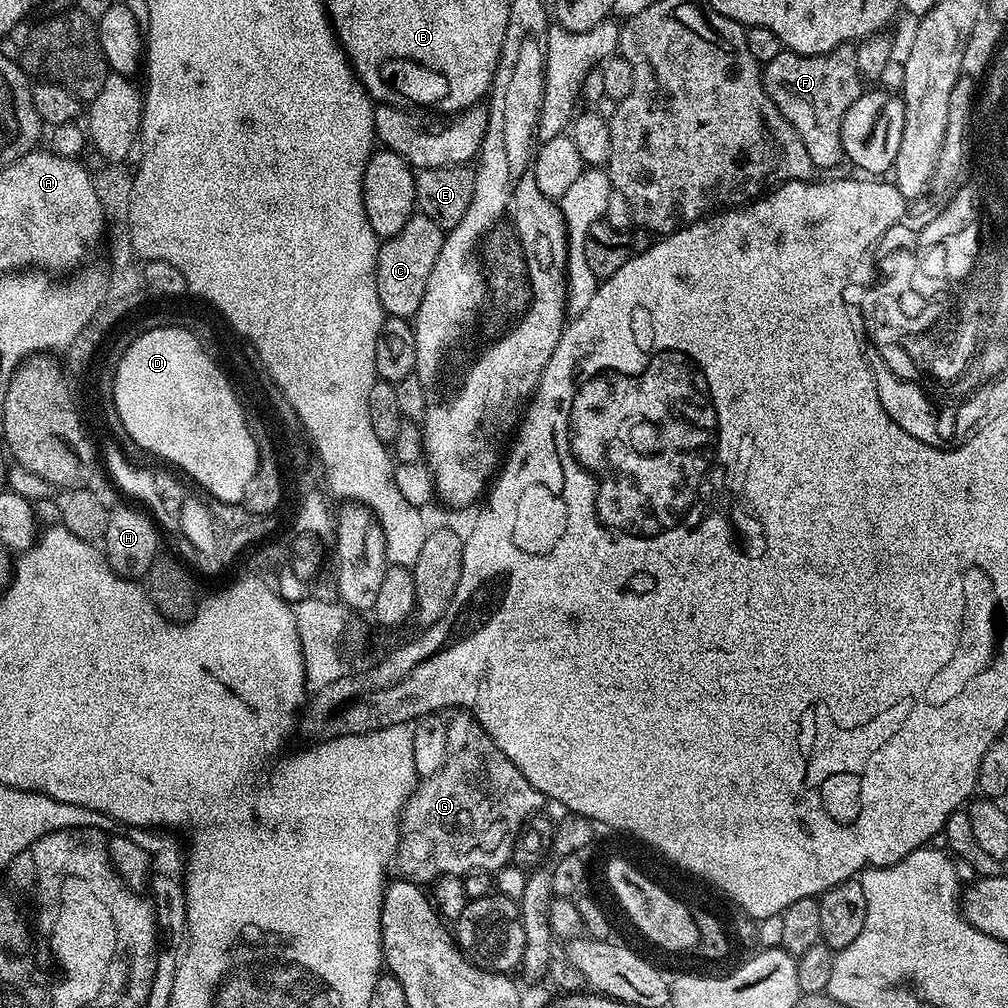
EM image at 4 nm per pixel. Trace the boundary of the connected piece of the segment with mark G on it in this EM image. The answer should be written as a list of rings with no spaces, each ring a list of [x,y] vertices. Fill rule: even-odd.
[[[446,752],[442,770],[423,777],[413,787],[400,813],[399,875],[413,884],[428,886],[442,876],[463,878],[469,872],[499,872],[509,863],[516,835],[525,827],[523,822],[518,822],[520,814],[531,821],[535,812],[546,804],[546,797],[529,780],[516,778],[516,788],[508,788],[512,800],[506,802],[506,808],[516,810],[516,822],[494,822],[486,800],[480,800],[478,780],[474,780],[474,774],[464,772],[454,754],[460,752]],[[514,794],[518,796],[516,800]]]

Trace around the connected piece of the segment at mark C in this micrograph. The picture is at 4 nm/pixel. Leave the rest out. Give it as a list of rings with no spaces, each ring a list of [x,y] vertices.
[[[414,214],[398,230],[398,234],[387,237],[380,245],[376,259],[376,285],[378,302],[382,302],[388,316],[403,320],[415,317],[418,306],[422,304],[422,294],[428,281],[430,270],[444,245],[445,229],[439,228],[430,218]]]

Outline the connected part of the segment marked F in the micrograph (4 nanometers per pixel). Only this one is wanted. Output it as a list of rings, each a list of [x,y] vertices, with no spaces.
[[[841,46],[822,56],[802,56],[798,52],[782,50],[774,62],[763,65],[762,79],[774,106],[778,106],[786,122],[794,126],[798,138],[802,138],[802,146],[806,146],[806,154],[810,154],[813,169],[832,168],[845,159],[842,118],[846,118],[846,110],[858,102],[862,91],[856,57],[847,47]]]

